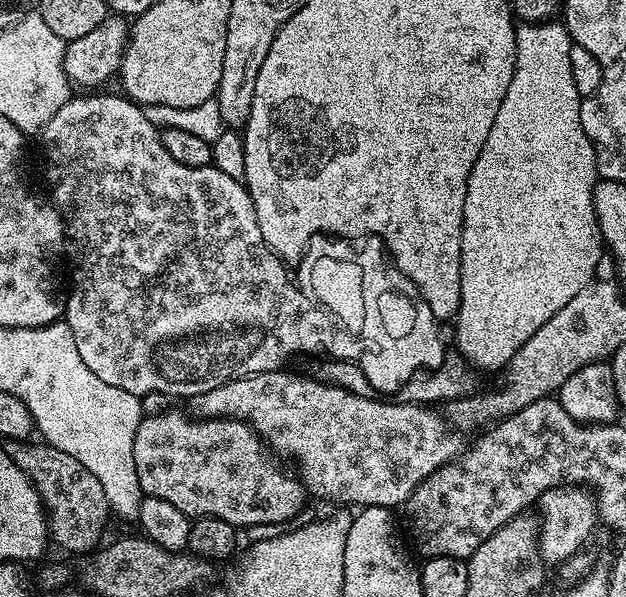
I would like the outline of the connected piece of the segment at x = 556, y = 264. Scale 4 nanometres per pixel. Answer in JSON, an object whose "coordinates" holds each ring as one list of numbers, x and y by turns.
{"coordinates":[[559,21,541,23,524,22,515,29,515,72,513,81,509,81,509,93,505,93,505,101,501,101,501,109,497,109,497,117,493,117,493,129,489,129,489,137,485,137,485,145,481,145,481,153,477,153,477,161,473,161,473,169,469,173,467,192,465,193,465,213,461,229,461,305,459,314,455,316,455,343,458,354,470,361,472,368,507,366,517,349,557,313,564,305,569,305,585,285,596,278,595,270,599,267,599,258,605,255,603,236,599,234,599,222,595,216,595,150,581,125,581,94,575,84,575,71,571,68,571,47,573,40,566,26]]}

